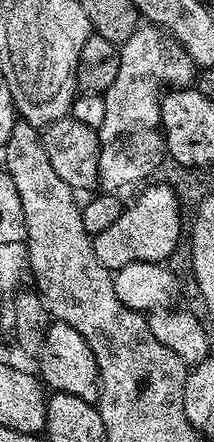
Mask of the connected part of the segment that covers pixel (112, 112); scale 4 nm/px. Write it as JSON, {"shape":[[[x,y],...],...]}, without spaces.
{"shape":[[[140,23],[133,35],[119,48],[117,78],[113,78],[113,86],[102,93],[105,120],[97,130],[100,141],[114,142],[140,126],[154,125],[159,111],[160,93],[186,88],[196,76],[195,63],[170,34],[153,24]]]}

